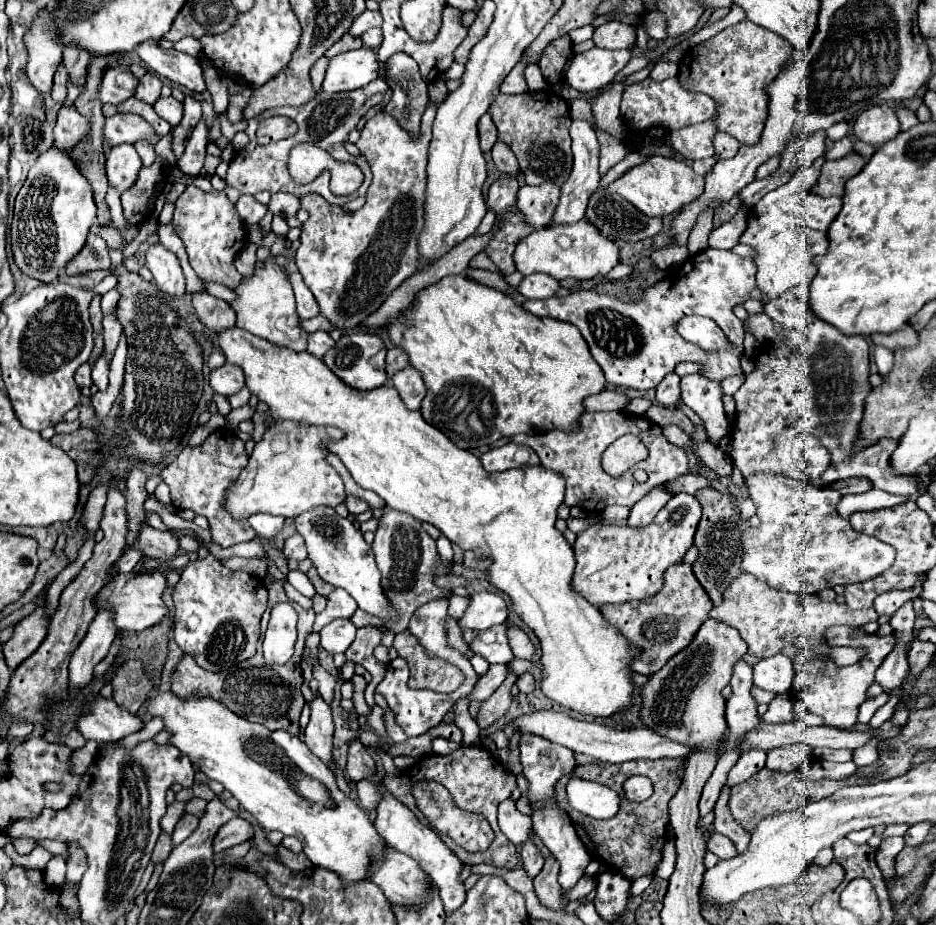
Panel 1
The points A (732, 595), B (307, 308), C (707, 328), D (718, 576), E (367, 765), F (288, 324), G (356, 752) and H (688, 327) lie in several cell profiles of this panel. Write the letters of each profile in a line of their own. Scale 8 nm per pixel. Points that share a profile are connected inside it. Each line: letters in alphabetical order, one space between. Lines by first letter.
A
B
C H
D
E G
F

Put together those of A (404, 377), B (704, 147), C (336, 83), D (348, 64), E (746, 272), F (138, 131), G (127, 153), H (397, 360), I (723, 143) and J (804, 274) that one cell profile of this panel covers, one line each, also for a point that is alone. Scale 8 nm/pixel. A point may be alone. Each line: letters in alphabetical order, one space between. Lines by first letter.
A
B
C D
E
F
G
H
I
J

